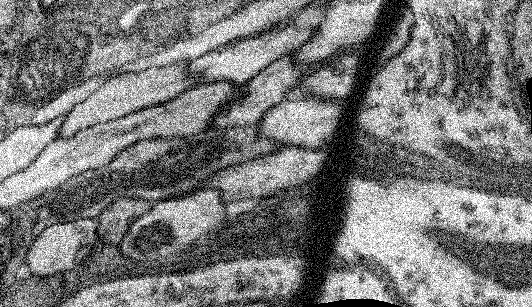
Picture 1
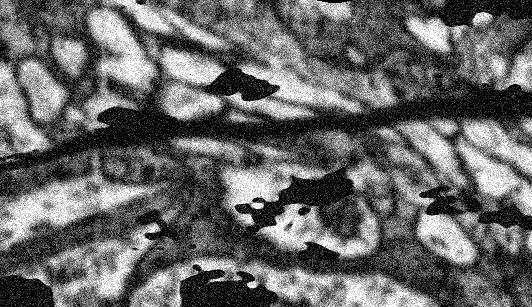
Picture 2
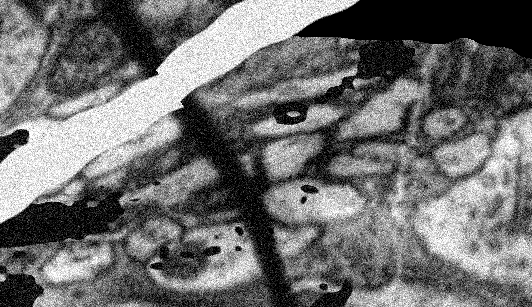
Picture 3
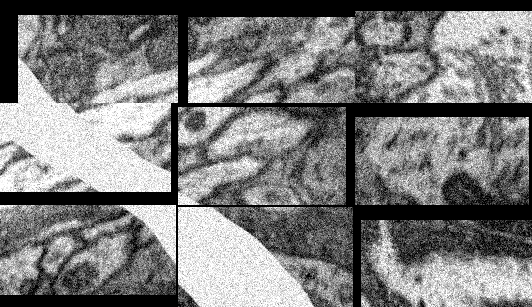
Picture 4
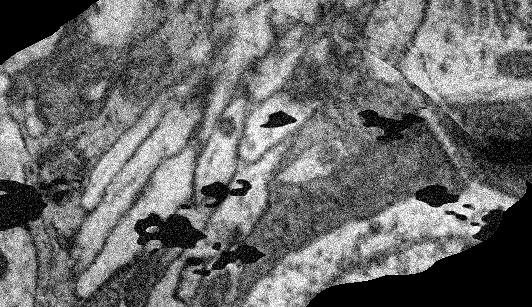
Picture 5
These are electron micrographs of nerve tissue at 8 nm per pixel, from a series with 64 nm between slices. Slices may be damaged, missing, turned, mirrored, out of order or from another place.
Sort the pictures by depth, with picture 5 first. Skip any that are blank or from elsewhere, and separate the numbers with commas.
5, 4, 1, 3, 2

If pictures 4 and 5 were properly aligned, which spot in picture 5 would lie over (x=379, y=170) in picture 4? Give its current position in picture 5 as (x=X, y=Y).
(x=439, y=89)

